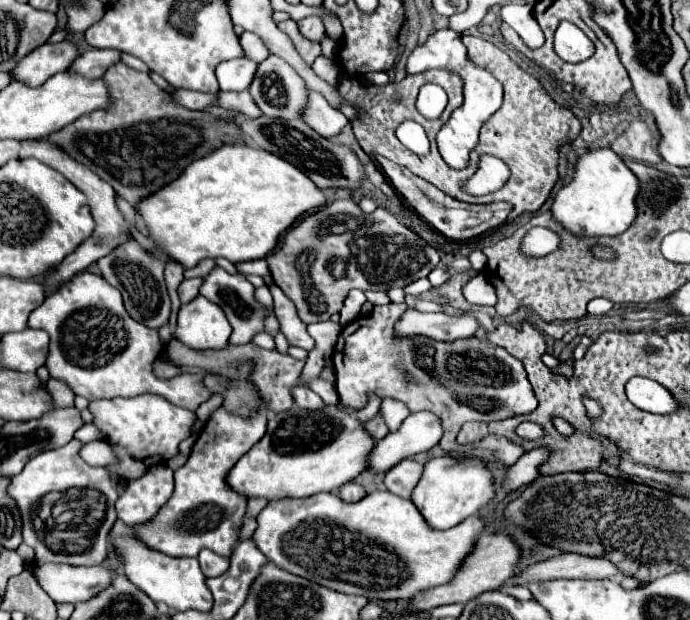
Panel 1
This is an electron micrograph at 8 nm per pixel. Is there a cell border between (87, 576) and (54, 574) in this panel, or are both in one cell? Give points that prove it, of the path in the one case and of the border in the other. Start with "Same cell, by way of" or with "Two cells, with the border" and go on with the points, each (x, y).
Same cell, by way of (70, 577)

